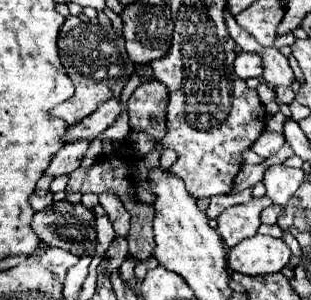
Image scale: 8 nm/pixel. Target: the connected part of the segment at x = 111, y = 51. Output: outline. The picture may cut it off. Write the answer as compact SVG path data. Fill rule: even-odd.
M69 17L65 21L65 25L61 27L61 33L59 33L59 55L61 55L63 67L67 69L69 79L75 85L75 95L69 101L65 101L63 105L57 105L51 111L53 117L63 119L65 123L77 123L77 121L85 119L87 115L91 115L97 109L99 103L103 103L107 99L113 99L113 97L119 97L121 91L123 91L123 87L125 87L125 83L135 73L135 63L131 63L131 59L129 59L129 55L125 51L125 39L119 37L115 33L115 29L101 29L95 23L79 19L79 17Z

